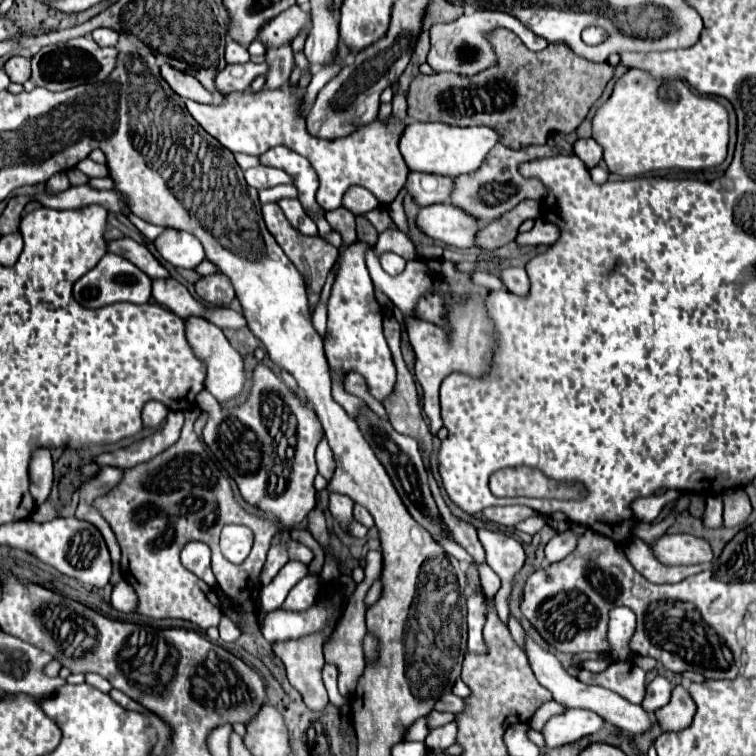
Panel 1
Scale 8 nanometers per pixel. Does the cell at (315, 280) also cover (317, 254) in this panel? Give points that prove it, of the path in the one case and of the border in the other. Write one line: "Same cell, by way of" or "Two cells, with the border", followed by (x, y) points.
Same cell, by way of (313, 266)

